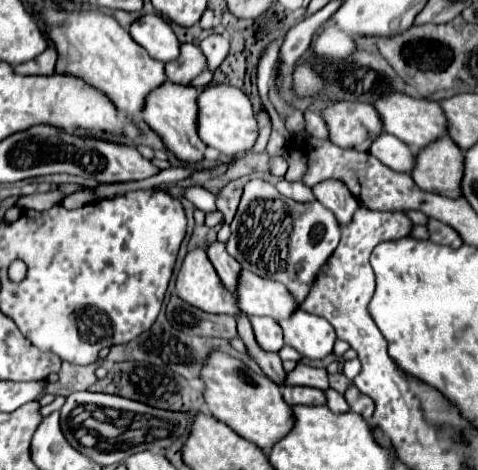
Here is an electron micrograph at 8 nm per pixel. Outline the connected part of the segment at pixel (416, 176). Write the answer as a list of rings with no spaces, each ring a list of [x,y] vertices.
[[[440,137],[416,153],[410,177],[424,191],[458,199],[462,197],[458,193],[458,181],[462,179],[462,151],[450,137]]]

